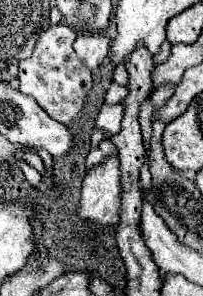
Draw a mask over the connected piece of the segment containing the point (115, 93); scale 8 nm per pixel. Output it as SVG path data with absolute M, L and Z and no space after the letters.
M114 82L114 84L110 86L110 90L106 92L106 98L104 98L104 100L106 100L108 104L116 104L116 102L120 102L122 98L126 98L126 94L128 94L128 88Z

